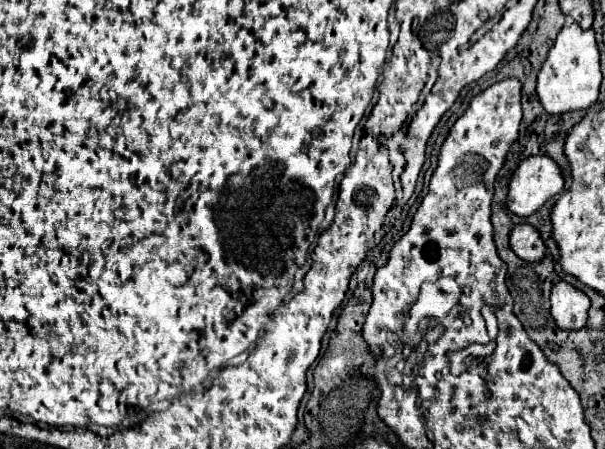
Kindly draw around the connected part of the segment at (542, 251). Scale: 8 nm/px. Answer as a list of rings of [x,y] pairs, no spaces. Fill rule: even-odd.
[[[518,224],[512,228],[510,246],[514,254],[526,262],[540,262],[546,256],[546,244],[542,236],[530,224]]]

